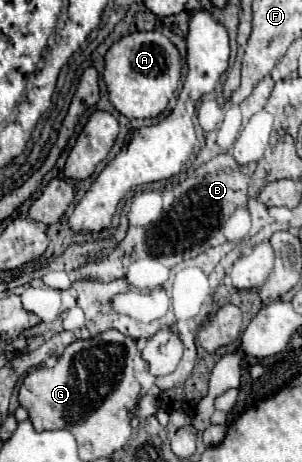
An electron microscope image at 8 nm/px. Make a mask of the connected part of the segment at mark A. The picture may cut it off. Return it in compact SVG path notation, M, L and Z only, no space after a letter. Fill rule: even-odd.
M136 32L112 44L106 52L104 82L110 102L126 118L156 118L162 114L176 92L182 74L178 48L160 32Z

